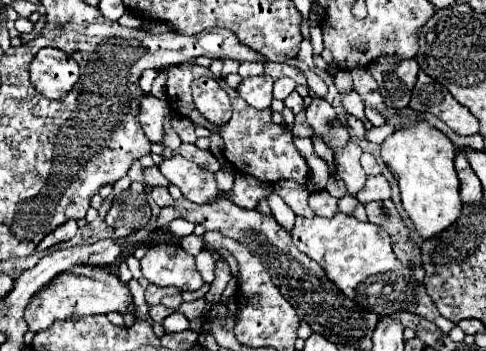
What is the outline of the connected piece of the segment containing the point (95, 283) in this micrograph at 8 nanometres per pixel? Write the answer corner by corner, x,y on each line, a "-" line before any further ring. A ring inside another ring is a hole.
75,265
69,271
57,275
57,281
53,281
47,289
41,289
33,295
31,303
25,309
25,321
29,325
29,331
37,333
41,329
47,329
57,319
67,319
71,315
89,317
97,313
111,313
117,311
125,315
129,311
129,305
133,309
133,315
137,313
137,305
133,303
133,297
111,271
105,267
87,267
87,265

